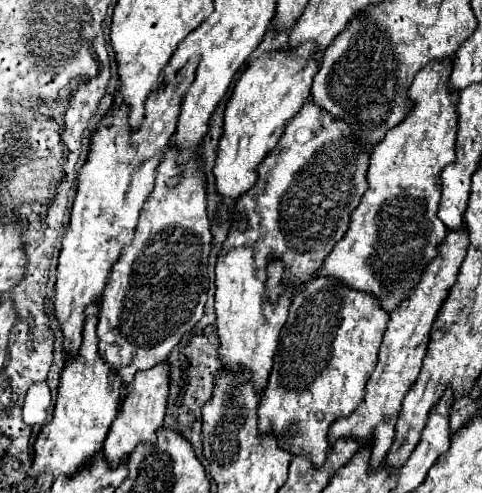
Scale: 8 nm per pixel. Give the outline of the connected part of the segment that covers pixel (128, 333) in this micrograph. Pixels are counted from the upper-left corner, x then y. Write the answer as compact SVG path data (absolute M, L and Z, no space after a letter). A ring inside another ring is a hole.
M174 149L162 157L162 165L158 165L158 175L154 189L140 211L140 219L136 225L134 241L122 251L122 259L114 265L110 283L100 301L98 315L98 349L102 359L114 367L114 371L122 377L124 383L132 383L134 375L140 369L150 369L166 363L170 351L180 343L182 335L190 331L200 317L204 315L206 291L208 291L208 255L210 255L210 219L206 213L206 181L200 171L198 159L190 163L190 171L186 171L186 179L178 183L178 187L166 187L170 177L178 175L178 165L174 163Z

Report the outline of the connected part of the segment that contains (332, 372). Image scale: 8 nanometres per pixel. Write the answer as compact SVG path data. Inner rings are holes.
M328 277L310 279L302 291L292 297L286 327L282 327L278 337L278 347L282 349L276 349L268 387L258 407L260 435L274 435L280 449L306 457L314 467L322 467L330 451L326 439L328 427L338 417L350 415L362 403L364 387L370 377L370 367L374 367L374 355L378 353L386 323L388 315L380 309L374 295L348 289L346 285Z

